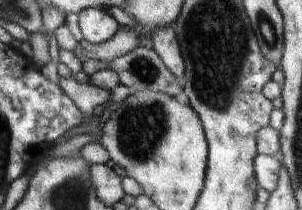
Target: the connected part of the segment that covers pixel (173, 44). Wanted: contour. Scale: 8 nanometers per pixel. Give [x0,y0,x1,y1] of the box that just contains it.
[150,25,184,80]

